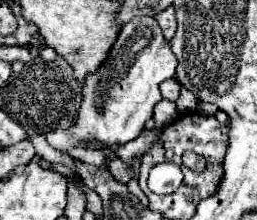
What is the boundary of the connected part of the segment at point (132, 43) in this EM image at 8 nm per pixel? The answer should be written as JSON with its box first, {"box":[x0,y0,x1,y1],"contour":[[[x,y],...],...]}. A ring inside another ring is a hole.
{"box":[46,17,178,161],"contour":[[[134,17],[118,33],[106,61],[94,73],[86,75],[76,125],[66,131],[48,131],[46,141],[62,153],[70,147],[96,141],[102,145],[100,149],[104,151],[106,161],[118,159],[112,145],[124,145],[140,135],[144,123],[152,117],[154,105],[162,99],[158,85],[174,77],[176,63],[178,61],[154,17]]]}

